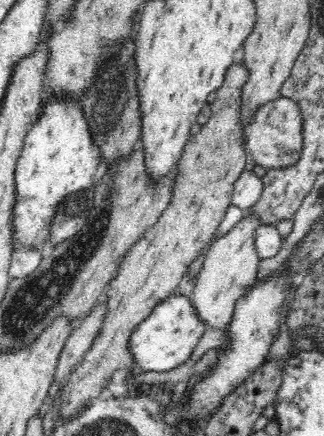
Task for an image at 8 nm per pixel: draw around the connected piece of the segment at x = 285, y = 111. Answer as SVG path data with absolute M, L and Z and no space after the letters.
M280 96L271 101L266 108L255 112L254 122L243 131L243 149L252 155L252 160L265 169L286 171L298 165L304 145L304 114L295 99Z

